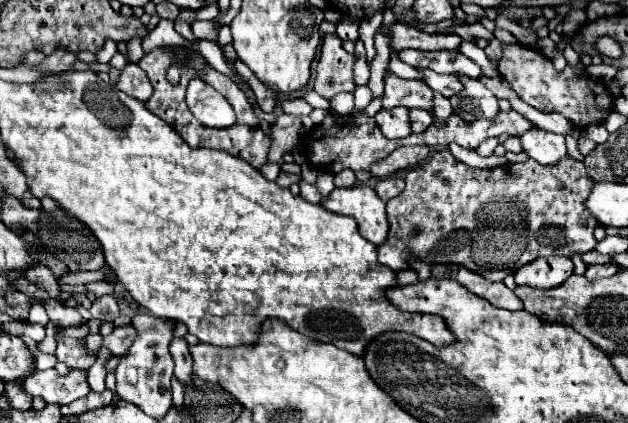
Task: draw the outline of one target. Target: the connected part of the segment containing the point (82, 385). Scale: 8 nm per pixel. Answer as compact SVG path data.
M55 368L35 372L23 382L23 388L31 396L41 396L45 402L57 402L57 404L69 404L77 398L87 396L91 390L87 384L85 370L71 370L69 374L59 376Z

